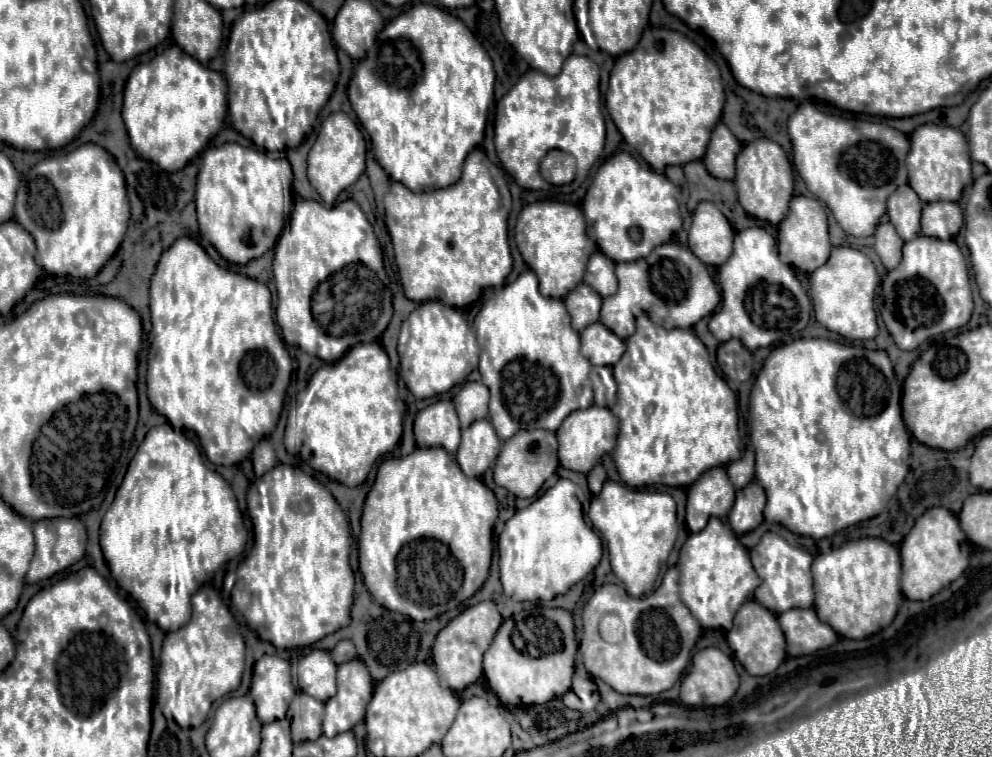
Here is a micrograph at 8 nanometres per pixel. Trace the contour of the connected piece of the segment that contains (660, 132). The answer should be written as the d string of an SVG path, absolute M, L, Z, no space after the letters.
M650 27L644 31L636 49L616 58L614 69L610 73L606 107L624 141L634 147L643 160L650 163L652 169L662 173L668 165L686 165L690 161L702 159L712 127L720 121L724 107L720 69L686 35L666 28Z

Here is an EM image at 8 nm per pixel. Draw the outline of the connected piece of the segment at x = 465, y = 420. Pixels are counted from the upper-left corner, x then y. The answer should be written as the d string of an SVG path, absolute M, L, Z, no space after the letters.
M464 383L464 387L454 397L456 413L460 417L462 429L476 419L488 417L488 389L482 383Z

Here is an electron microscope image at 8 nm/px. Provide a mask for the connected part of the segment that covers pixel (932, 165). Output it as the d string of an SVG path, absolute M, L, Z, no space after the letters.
M920 125L910 135L910 151L906 157L908 183L924 203L958 201L968 183L972 183L972 159L962 131L948 125Z

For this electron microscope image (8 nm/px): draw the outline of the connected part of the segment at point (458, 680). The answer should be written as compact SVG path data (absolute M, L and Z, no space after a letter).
M482 601L474 607L462 611L456 619L452 619L436 637L432 647L432 659L436 665L436 673L440 683L456 693L464 687L476 683L482 675L482 655L490 647L494 633L502 623L502 615L498 613L494 601Z

